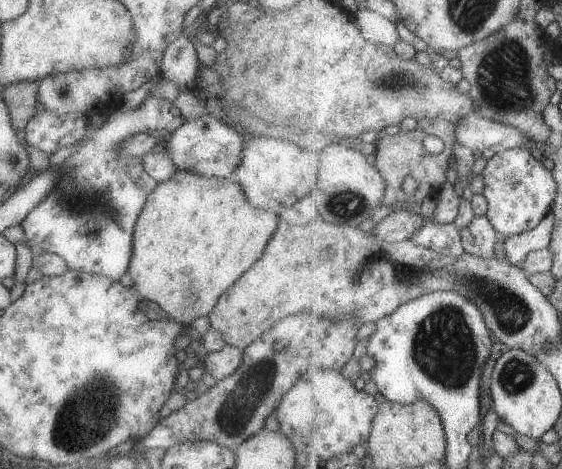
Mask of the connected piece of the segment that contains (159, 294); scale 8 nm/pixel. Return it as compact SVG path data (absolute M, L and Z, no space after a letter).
M176 170L168 181L158 182L139 213L133 235L128 273L139 297L183 324L208 316L218 298L262 257L279 224L279 215L254 207L242 187L228 178L201 176Z

